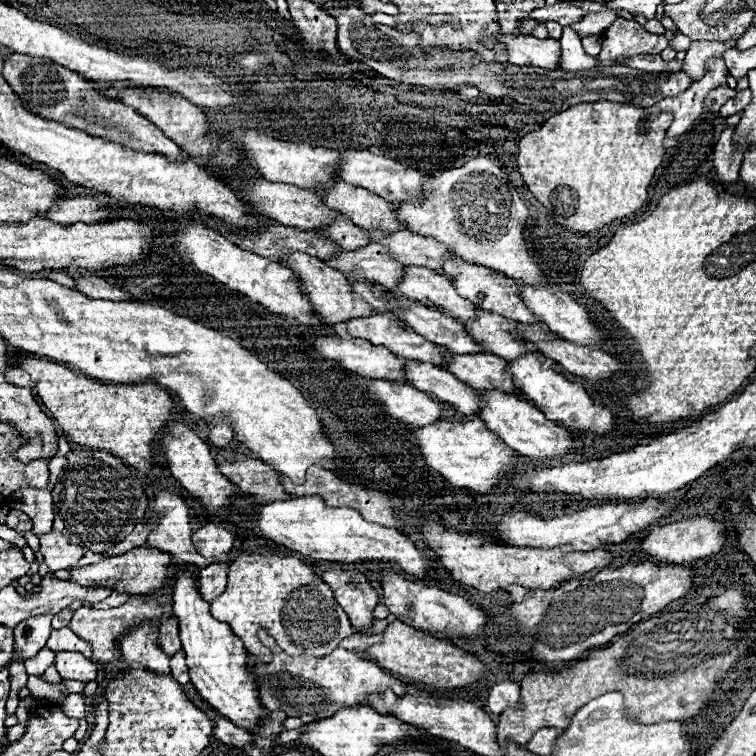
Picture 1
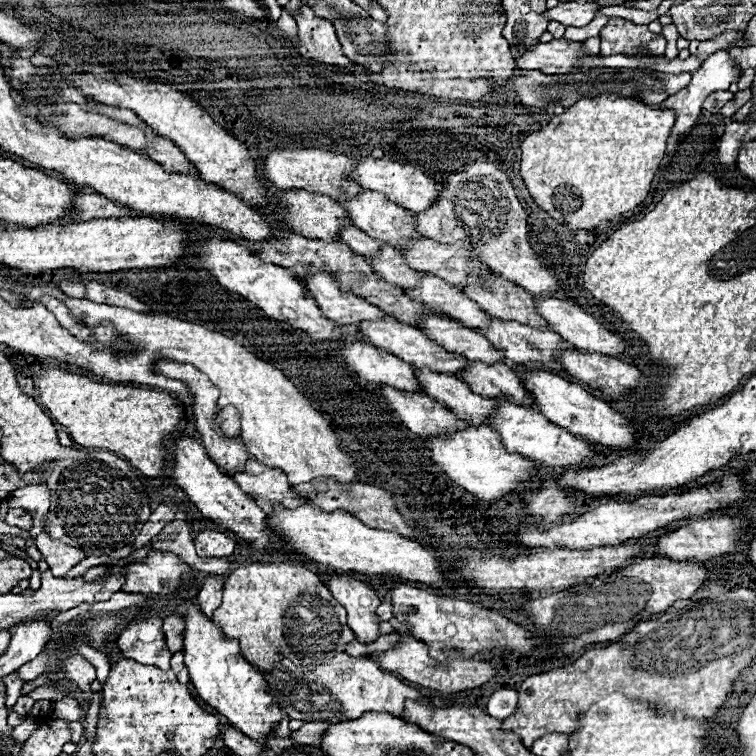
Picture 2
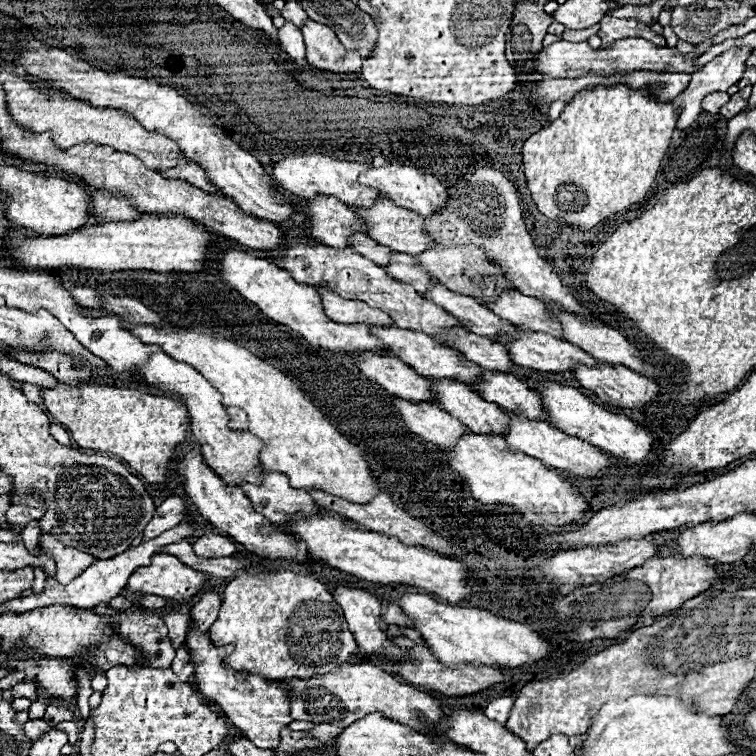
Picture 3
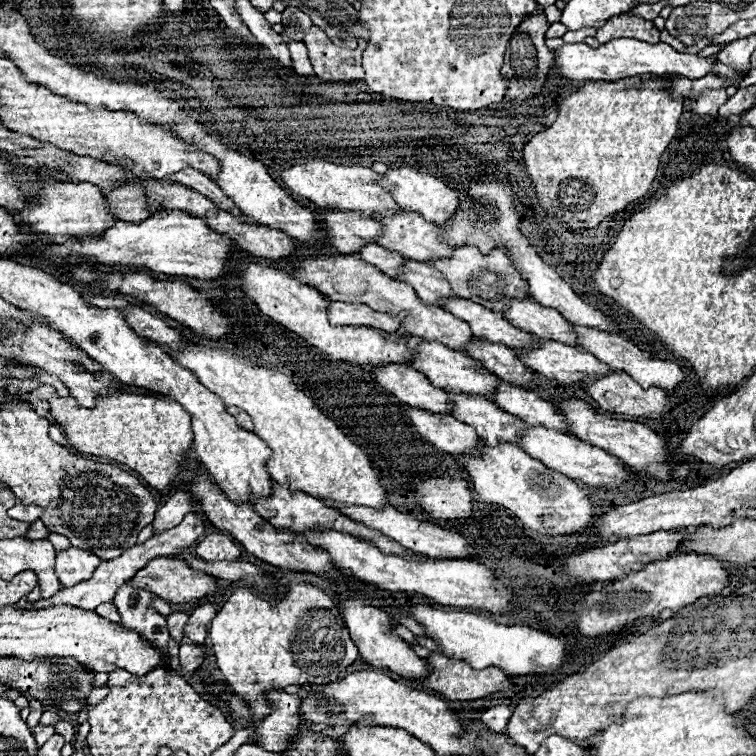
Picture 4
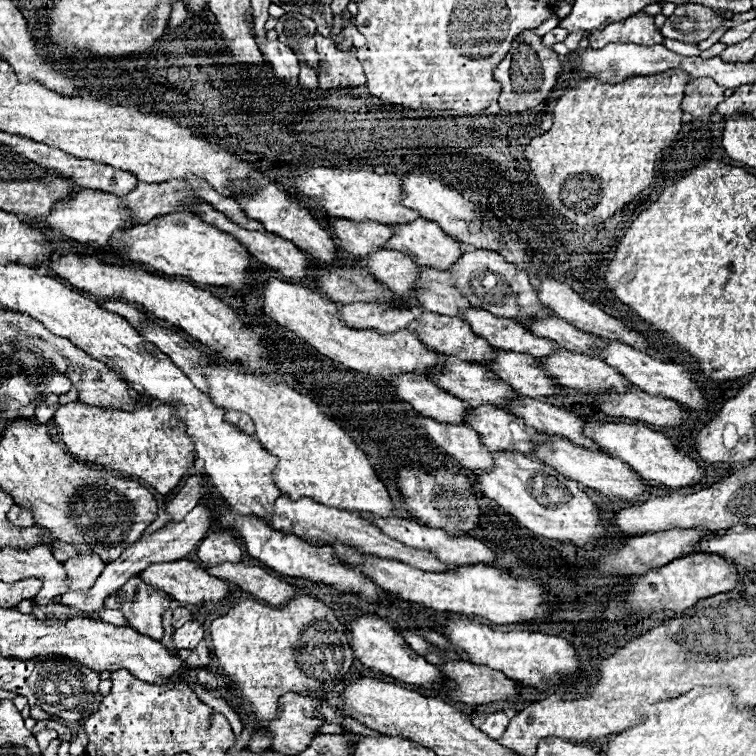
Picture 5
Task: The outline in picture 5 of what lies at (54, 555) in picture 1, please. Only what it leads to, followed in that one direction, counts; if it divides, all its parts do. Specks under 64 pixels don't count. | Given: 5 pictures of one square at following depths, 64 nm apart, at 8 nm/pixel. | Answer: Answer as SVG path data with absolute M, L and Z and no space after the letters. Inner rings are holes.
M78 554L74 558L68 558L62 566L66 570L68 588L84 590L96 582L96 576L100 574L100 568L104 568L104 562L96 554Z

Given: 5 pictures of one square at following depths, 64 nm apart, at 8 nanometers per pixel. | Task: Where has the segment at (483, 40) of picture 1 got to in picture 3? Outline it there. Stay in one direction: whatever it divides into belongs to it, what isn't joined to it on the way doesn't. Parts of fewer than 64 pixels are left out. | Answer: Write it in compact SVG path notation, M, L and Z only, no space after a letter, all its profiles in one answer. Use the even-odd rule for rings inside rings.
M628 38L628 40L618 40L616 44L610 44L608 48L590 48L588 42L566 42L558 40L550 46L544 46L538 54L536 60L532 60L532 68L548 78L568 78L568 76L584 76L588 72L594 74L616 74L616 72L632 72L636 68L652 68L656 72L660 70L674 70L674 72L696 72L700 66L692 66L688 58L684 58L680 52L672 52L668 46L656 48L652 42L640 40L640 38Z

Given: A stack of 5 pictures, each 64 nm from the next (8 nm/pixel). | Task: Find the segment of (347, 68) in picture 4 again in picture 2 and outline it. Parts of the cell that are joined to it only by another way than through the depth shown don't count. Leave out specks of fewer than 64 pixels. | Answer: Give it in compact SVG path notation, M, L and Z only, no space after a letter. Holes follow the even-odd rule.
M300 4L300 14L296 14L294 18L298 24L300 54L304 58L314 58L324 64L342 68L352 64L352 60L344 56L340 42L336 38L334 24L330 20L316 16L308 4Z

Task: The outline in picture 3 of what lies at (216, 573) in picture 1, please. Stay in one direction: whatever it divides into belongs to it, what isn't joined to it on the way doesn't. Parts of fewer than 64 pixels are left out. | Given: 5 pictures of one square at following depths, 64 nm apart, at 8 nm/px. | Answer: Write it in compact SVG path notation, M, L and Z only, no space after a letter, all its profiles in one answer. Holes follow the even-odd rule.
M210 588L206 590L200 600L192 606L192 620L200 626L200 630L208 630L212 626L212 622L216 620L216 612L220 610L222 598L218 594L218 588Z

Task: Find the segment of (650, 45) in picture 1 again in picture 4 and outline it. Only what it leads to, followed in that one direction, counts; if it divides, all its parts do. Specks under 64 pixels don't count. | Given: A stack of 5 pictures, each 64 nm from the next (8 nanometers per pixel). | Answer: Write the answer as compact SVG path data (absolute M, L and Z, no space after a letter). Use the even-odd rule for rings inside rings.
M616 16L608 18L602 28L598 28L596 38L600 44L620 38L620 36L632 36L636 40L648 40L648 42L660 42L660 30L654 26L654 22L644 20L640 16Z

